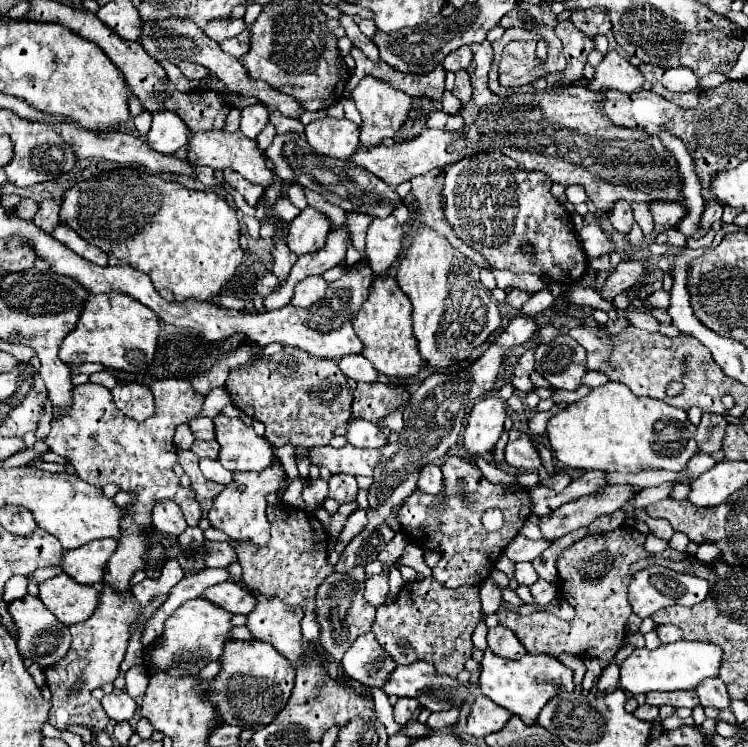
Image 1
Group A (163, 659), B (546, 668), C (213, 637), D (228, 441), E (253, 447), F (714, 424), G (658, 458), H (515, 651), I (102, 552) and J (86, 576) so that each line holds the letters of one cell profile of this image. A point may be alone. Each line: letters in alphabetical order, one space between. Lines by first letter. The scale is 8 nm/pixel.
A C
B
D E
F
G
H
I J

